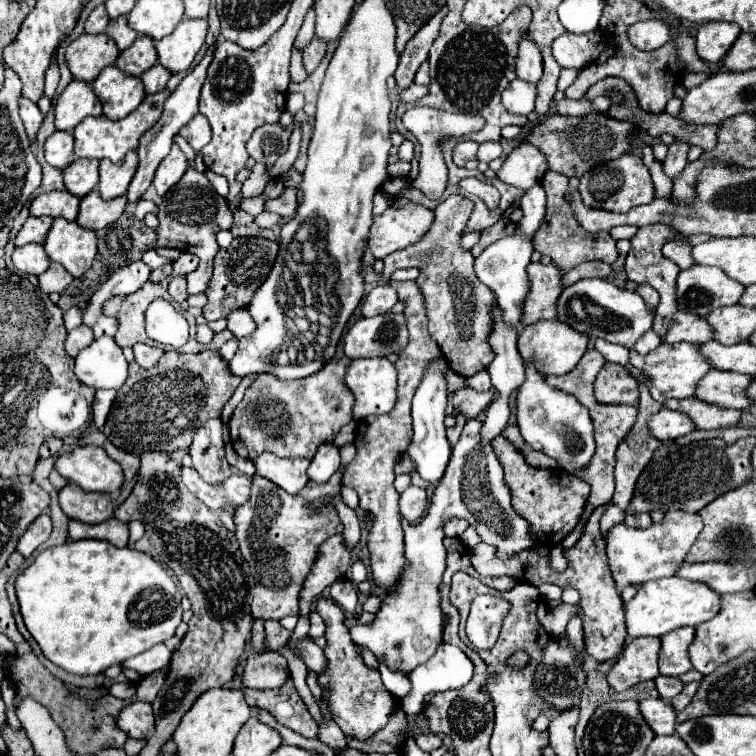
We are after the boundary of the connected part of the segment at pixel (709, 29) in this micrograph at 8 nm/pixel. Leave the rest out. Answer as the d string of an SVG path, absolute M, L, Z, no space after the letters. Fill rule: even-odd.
M708 22L700 26L696 34L696 52L702 60L722 66L724 56L728 54L728 48L732 48L738 36L740 36L738 24Z

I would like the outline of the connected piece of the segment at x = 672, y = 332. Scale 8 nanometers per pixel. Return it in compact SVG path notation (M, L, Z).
M676 312L674 324L668 330L664 342L692 342L692 344L706 344L712 340L712 328L702 316L692 316L690 312Z

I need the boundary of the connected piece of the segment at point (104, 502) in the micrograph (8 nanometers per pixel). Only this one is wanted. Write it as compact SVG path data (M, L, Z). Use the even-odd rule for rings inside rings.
M66 484L60 490L60 506L68 518L86 524L100 524L104 520L110 520L116 508L110 494L84 492L76 484Z

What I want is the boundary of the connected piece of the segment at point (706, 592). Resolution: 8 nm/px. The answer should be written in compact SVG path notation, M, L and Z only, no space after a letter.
M678 576L652 580L638 588L638 594L626 604L626 630L630 638L664 636L682 626L696 626L720 612L720 594L706 584Z

